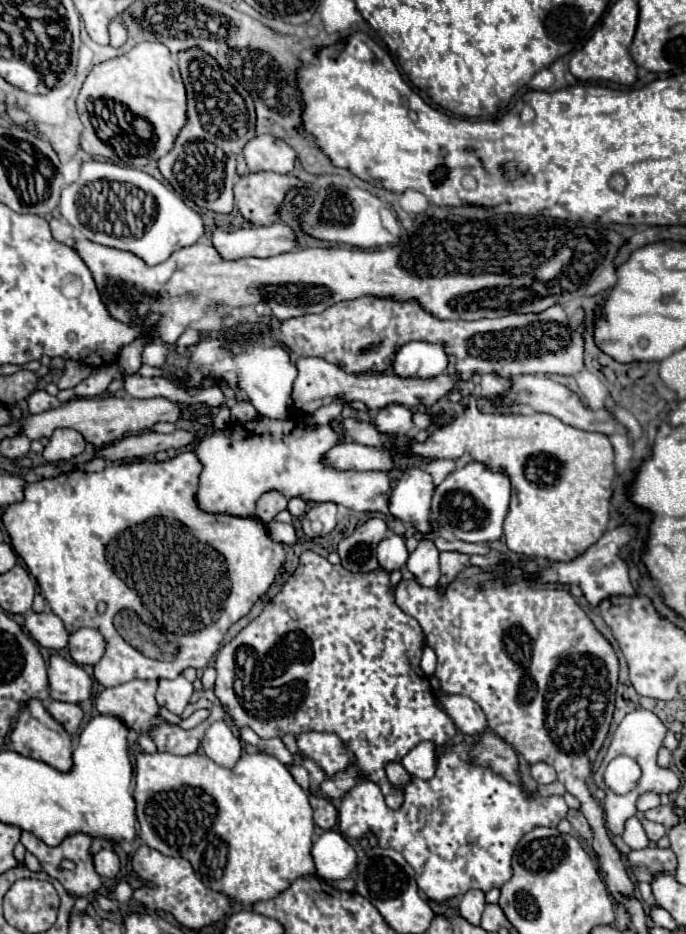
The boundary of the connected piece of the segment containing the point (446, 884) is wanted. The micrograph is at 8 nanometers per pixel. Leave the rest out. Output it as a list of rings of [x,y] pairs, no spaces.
[[[464,741],[442,747],[436,775],[428,781],[412,775],[404,785],[404,803],[396,811],[386,805],[380,785],[372,783],[372,779],[368,779],[364,773],[360,773],[358,785],[344,793],[338,807],[338,827],[346,839],[362,839],[366,833],[372,833],[380,847],[390,847],[402,853],[416,871],[420,891],[426,895],[426,899],[440,905],[454,897],[462,897],[470,889],[480,889],[484,893],[490,889],[500,889],[512,877],[512,855],[518,841],[536,827],[558,827],[558,823],[568,815],[564,797],[538,795],[538,791],[528,791],[524,785],[510,783],[490,767],[474,763],[470,751],[472,745]]]

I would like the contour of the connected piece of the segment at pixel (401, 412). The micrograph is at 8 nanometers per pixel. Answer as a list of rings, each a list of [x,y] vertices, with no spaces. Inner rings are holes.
[[[396,403],[380,409],[378,415],[374,417],[374,423],[378,431],[384,431],[384,435],[392,435],[392,437],[402,437],[410,433],[410,429],[414,427],[412,413],[404,405],[396,405]]]

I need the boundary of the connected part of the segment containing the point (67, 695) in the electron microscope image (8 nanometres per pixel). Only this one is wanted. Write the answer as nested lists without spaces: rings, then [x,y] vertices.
[[[54,655],[48,663],[50,697],[66,703],[82,703],[92,693],[92,679],[84,669],[72,661]]]

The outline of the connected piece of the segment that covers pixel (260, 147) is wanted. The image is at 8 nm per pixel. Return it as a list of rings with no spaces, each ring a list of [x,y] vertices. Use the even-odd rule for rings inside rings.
[[[258,135],[246,143],[244,159],[250,171],[274,171],[288,175],[294,169],[296,151],[272,135]]]

